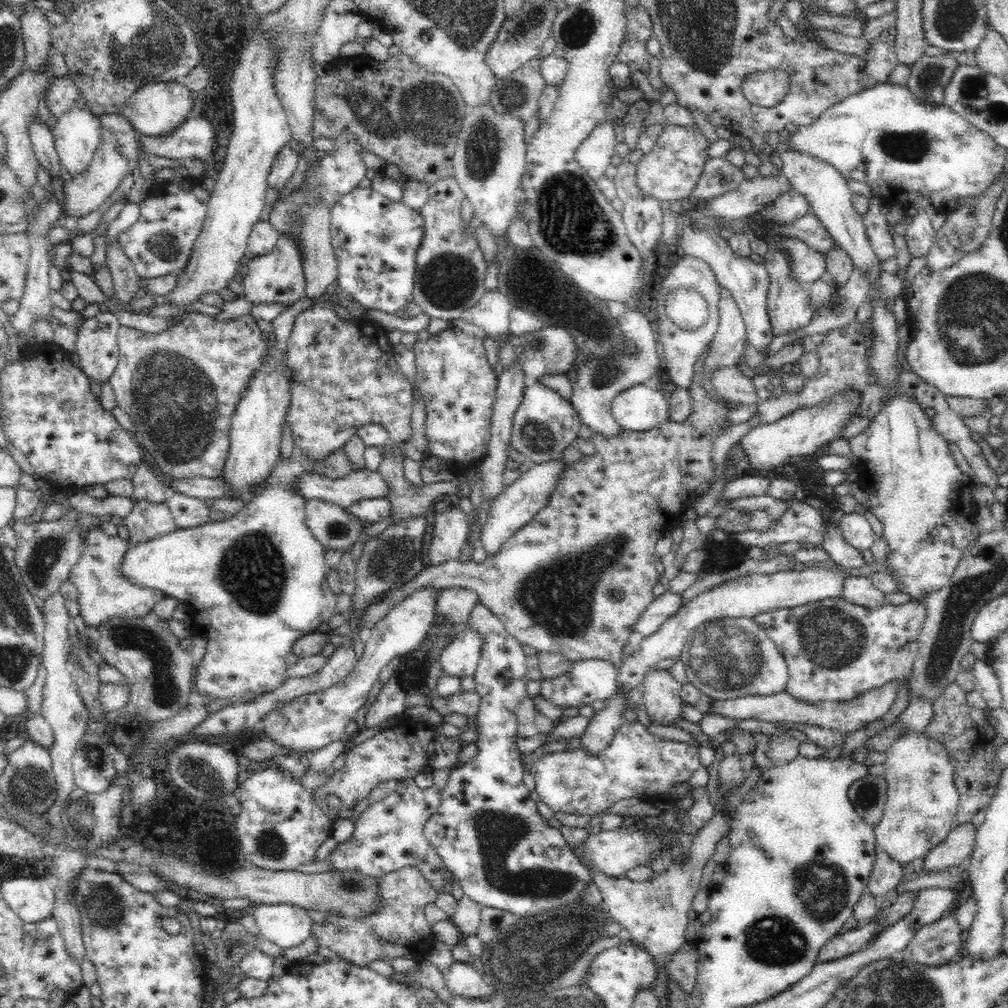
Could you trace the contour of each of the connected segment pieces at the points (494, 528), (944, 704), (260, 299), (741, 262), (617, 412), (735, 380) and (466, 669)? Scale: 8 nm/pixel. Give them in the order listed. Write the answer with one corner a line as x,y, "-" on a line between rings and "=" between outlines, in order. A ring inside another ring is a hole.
559,459
535,463
529,465
527,471
523,472
513,484
505,485
504,490
491,502
481,530
479,546
486,551
486,556
494,556
517,530
532,520
532,516
548,502
548,492
552,492
552,488
556,486
556,480
560,480
560,472
566,466
=
957,682
949,684
933,702
932,718
922,732
925,738
940,742
946,748
959,794
956,825
970,823
978,810
990,805
1004,770
1001,766
995,768
993,758
1005,741
986,721
986,711
972,708
965,696
965,690
=
296,231
293,235
279,235
276,246
269,254
255,256
246,266
247,273
242,284
244,298
253,306
256,304
281,304
285,309
305,296
305,281
302,271
301,252
296,245
=
690,225
679,226
678,251
681,254
704,260
714,271
717,283
729,291
744,318
748,342
762,352
775,336
767,312
767,297
770,288
770,274
766,264
754,257
741,258
734,254
729,242
720,237
716,229
696,229
=
646,384
620,392
611,404
611,414
621,428
642,432
669,419
666,389
652,390
=
738,365
716,368
710,376
710,387
724,400
738,403
738,405
759,402
752,379
746,377
=
463,626
440,653
439,661
447,675
473,676
480,658
480,635

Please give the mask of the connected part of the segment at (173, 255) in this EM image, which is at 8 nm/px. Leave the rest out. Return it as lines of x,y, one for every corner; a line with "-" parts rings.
182,181
182,184
166,183
154,186
150,194
138,204
140,207
138,220
132,222
128,228
120,231
115,240
118,241
118,245
120,245
124,255
129,258
136,275
140,279
146,280
157,278
157,276
178,274
184,269
184,266
189,262
194,240
204,224
210,196
211,193
205,191
201,185
194,186
194,184
190,184
188,186
188,182

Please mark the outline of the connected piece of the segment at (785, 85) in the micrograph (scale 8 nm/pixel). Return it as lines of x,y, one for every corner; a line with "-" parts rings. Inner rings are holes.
771,69
748,72
740,82
740,89
748,102
768,108
776,106
788,94
790,85
786,71

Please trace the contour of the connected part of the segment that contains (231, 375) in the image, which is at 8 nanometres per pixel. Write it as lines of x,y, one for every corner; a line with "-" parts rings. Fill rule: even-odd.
197,311
183,316
180,324
160,334
145,334
136,328
121,326
117,338
119,361
109,382
116,392
117,404
133,422
141,447
152,454
164,472
164,478
169,481
218,478
223,476
229,453
230,420
245,392
248,376
260,368
260,360
269,350
269,342
249,314
224,324

